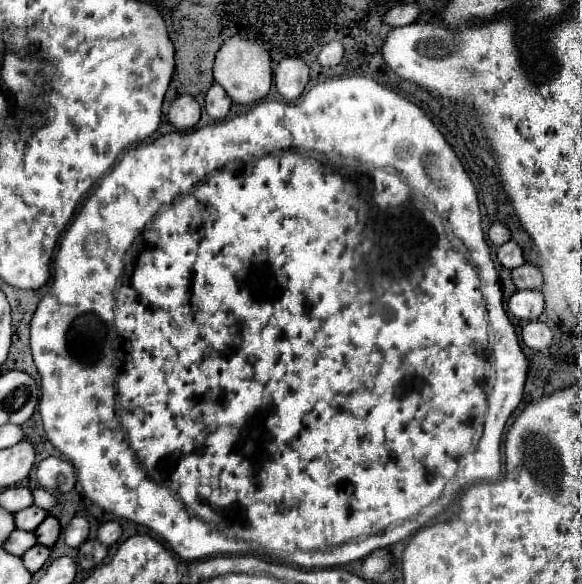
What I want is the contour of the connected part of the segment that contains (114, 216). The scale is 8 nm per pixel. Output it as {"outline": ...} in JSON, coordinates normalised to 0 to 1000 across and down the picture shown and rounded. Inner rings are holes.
{"outline":[[[543,104],[543,116],[533,116],[533,137],[531,137],[531,140],[529,140],[529,144],[527,144],[527,146],[526,146],[526,151],[524,151],[524,154],[522,154],[522,159],[521,159],[521,163],[519,163],[519,164],[517,164],[517,166],[515,166],[515,168],[512,168],[512,175],[502,175],[502,178],[491,178],[491,175],[474,175],[474,171],[450,171],[450,175],[443,175],[443,178],[440,178],[440,182],[436,182],[436,185],[433,185],[433,188],[430,188],[430,192],[423,192],[423,195],[412,195],[412,199],[402,199],[402,202],[399,202],[399,205],[385,205],[385,209],[371,209],[371,212],[357,212],[357,216],[347,216],[347,219],[333,219],[333,223],[323,223],[323,226],[292,226],[292,229],[282,229],[282,233],[275,233],[275,236],[271,236],[271,240],[265,240],[265,243],[261,243],[261,247],[244,247],[244,250],[234,250],[234,253],[227,253],[227,257],[220,257],[220,260],[216,260],[216,264],[213,264],[213,271],[210,271],[210,274],[206,274],[206,277],[203,277],[203,281],[199,281],[199,284],[196,284],[196,288],[192,288],[192,291],[189,291],[189,298],[182,298],[182,301],[179,301],[179,305],[175,305],[175,312],[172,312],[172,318],[168,318],[168,322],[165,322],[165,325],[162,325],[162,332],[158,332],[158,336],[155,336],[155,339],[151,339],[151,342],[148,342],[148,349],[144,349],[144,353],[141,353],[141,360],[137,360],[137,366],[134,366],[134,370],[131,370],[131,372],[129,372],[129,373],[127,373],[127,377],[125,377],[125,380],[124,380],[124,382],[122,382],[122,384],[120,384],[120,390],[117,390],[117,394],[113,394],[113,396],[112,396],[112,397],[110,397],[110,402],[108,402],[108,404],[107,404],[107,406],[105,406],[105,411],[103,411],[103,421],[100,421],[100,435],[96,435],[96,445],[93,445],[93,469],[89,469],[89,490],[86,490],[86,497],[82,497],[82,500],[79,500],[79,503],[76,503],[76,507],[72,507],[72,514],[69,514],[69,517],[65,517],[65,527],[62,527],[62,534],[58,534],[58,545],[55,545],[55,551],[52,551],[52,596],[55,596],[55,610],[58,610],[58,623],[62,623],[62,630],[65,630],[65,640],[69,640],[69,671],[72,671],[72,675],[69,675],[69,692],[65,692],[65,702],[69,702],[69,712],[72,712],[72,723],[76,723],[76,733],[79,733],[79,747],[82,747],[82,753],[86,753],[86,757],[89,757],[89,764],[93,764],[93,767],[96,767],[96,771],[103,771],[103,774],[107,774],[107,777],[110,777],[110,781],[117,781],[117,788],[120,788],[120,791],[124,791],[124,795],[127,795],[127,801],[131,801],[131,815],[134,815],[134,825],[137,825],[137,832],[141,832],[141,839],[144,839],[144,846],[148,846],[148,849],[151,849],[151,853],[155,853],[155,856],[158,856],[158,860],[162,860],[162,863],[168,863],[168,866],[172,866],[172,870],[175,870],[175,873],[182,873],[182,877],[189,877],[189,880],[196,880],[196,884],[203,884],[203,887],[216,887],[216,890],[227,890],[227,894],[234,894],[234,897],[244,897],[244,901],[251,901],[251,904],[254,904],[254,906],[256,906],[256,909],[259,909],[259,911],[265,911],[265,914],[266,914],[266,916],[270,916],[270,918],[273,918],[273,920],[275,920],[275,923],[277,923],[277,925],[280,925],[280,926],[282,926],[282,928],[289,928],[289,932],[292,932],[292,938],[296,938],[296,942],[299,942],[299,945],[302,945],[302,949],[306,949],[306,952],[309,952],[309,955],[316,955],[316,959],[326,959],[326,962],[330,962],[330,959],[344,959],[344,955],[361,955],[361,952],[375,952],[375,949],[385,949],[385,952],[388,952],[388,949],[431,949],[431,950],[436,950],[436,952],[440,952],[440,954],[445,954],[445,955],[448,955],[448,954],[450,954],[450,955],[454,955],[454,957],[455,957],[455,959],[459,959],[459,961],[464,961],[464,959],[466,959],[466,961],[478,961],[478,962],[479,962],[479,964],[485,964],[485,966],[497,966],[497,967],[503,967],[503,966],[507,966],[507,967],[510,967],[510,969],[515,969],[515,971],[519,971],[519,973],[543,973],[543,969],[557,969],[557,973],[567,973],[567,969],[584,969],[584,966],[595,966],[595,962],[605,962],[605,959],[615,959],[615,955],[625,955],[625,952],[629,952],[629,949],[636,949],[636,945],[639,945],[639,942],[646,942],[646,938],[656,938],[656,935],[670,935],[670,932],[677,932],[677,928],[684,928],[684,925],[694,925],[694,921],[701,921],[701,918],[704,918],[704,914],[711,914],[711,911],[715,911],[715,908],[718,908],[718,904],[727,904],[727,902],[730,902],[730,901],[732,901],[732,899],[739,899],[739,897],[744,897],[744,896],[746,896],[746,894],[747,894],[747,889],[749,889],[749,884],[753,884],[753,880],[759,880],[759,878],[765,878],[765,877],[766,877],[766,875],[770,875],[770,873],[771,873],[771,872],[773,872],[773,870],[775,870],[775,868],[777,868],[777,863],[778,863],[778,860],[780,860],[780,854],[782,854],[782,851],[784,851],[784,848],[785,848],[785,846],[787,846],[787,842],[789,842],[789,841],[790,841],[790,839],[792,839],[792,841],[794,841],[794,839],[797,839],[797,837],[799,837],[799,836],[801,836],[801,834],[802,834],[802,832],[806,832],[806,830],[808,830],[808,829],[811,829],[811,825],[821,825],[821,822],[849,822],[849,818],[856,818],[856,812],[859,812],[859,747],[863,747],[863,736],[866,736],[866,729],[869,729],[869,723],[873,723],[873,716],[876,716],[876,709],[880,709],[880,705],[883,705],[883,699],[887,699],[887,695],[890,695],[890,692],[893,692],[893,685],[897,685],[897,671],[900,671],[900,651],[904,651],[904,634],[907,634],[907,620],[904,620],[904,610],[900,610],[900,603],[897,603],[897,596],[893,596],[893,586],[890,586],[890,579],[887,579],[887,572],[883,572],[883,562],[880,562],[880,555],[876,555],[876,548],[873,548],[873,541],[869,541],[869,534],[866,534],[866,524],[863,524],[863,490],[859,490],[859,483],[856,483],[856,466],[852,466],[852,459],[849,459],[849,449],[845,449],[845,438],[842,438],[842,425],[840,425],[840,421],[838,421],[838,418],[837,418],[837,414],[835,414],[835,409],[833,409],[833,406],[832,406],[832,396],[830,396],[830,392],[828,392],[828,387],[826,387],[826,365],[825,365],[825,356],[823,356],[823,348],[821,348],[821,339],[818,339],[818,325],[814,325],[814,318],[811,318],[811,308],[808,308],[808,305],[804,305],[804,298],[801,298],[801,295],[797,295],[797,288],[794,288],[794,281],[790,281],[790,274],[787,274],[787,267],[784,267],[784,264],[780,264],[780,257],[777,257],[777,253],[773,253],[773,250],[770,250],[770,243],[766,243],[766,240],[763,240],[763,233],[759,233],[759,229],[756,229],[756,226],[753,226],[753,219],[749,219],[749,216],[746,216],[746,212],[742,212],[742,205],[739,205],[739,202],[735,202],[735,199],[732,199],[732,195],[729,195],[729,192],[725,192],[725,188],[722,188],[722,185],[718,185],[718,182],[715,182],[715,178],[708,178],[708,175],[701,175],[701,171],[694,171],[694,168],[691,168],[691,164],[684,164],[684,161],[680,161],[680,158],[677,158],[677,154],[670,154],[670,151],[660,151],[660,147],[653,147],[653,144],[649,144],[649,140],[646,140],[646,137],[639,137],[639,134],[629,134],[629,130],[605,130],[605,128],[600,128],[600,130],[598,130],[598,134],[596,134],[596,130],[595,130],[595,132],[591,132],[591,130],[584,130],[584,132],[579,132],[579,134],[574,134],[574,135],[569,135],[569,137],[562,137],[562,135],[558,135],[558,137],[557,137],[557,139],[552,139],[552,137],[550,137],[550,135],[548,135],[548,132],[546,132],[546,128],[550,128],[550,127],[548,127],[548,125],[550,125],[550,123],[552,123],[552,122],[553,122],[553,116],[552,116],[552,113],[550,113],[550,111],[546,111],[546,110],[545,110],[545,104]],[[818,729],[830,729],[830,738],[828,738],[828,741],[825,741],[825,740],[823,740],[823,738],[821,738],[821,741],[820,741],[820,740],[818,740]],[[436,788],[450,788],[450,798],[447,798],[447,801],[430,801],[430,791],[436,791]],[[711,880],[718,880],[718,887],[708,887],[708,890],[701,890],[701,894],[694,894],[694,897],[687,897],[687,901],[680,901],[680,904],[677,904],[677,908],[674,908],[674,904],[667,904],[667,908],[660,908],[660,904],[663,904],[663,901],[667,901],[667,897],[674,897],[674,894],[687,894],[687,890],[698,890],[698,887],[704,887],[704,884],[711,884]]]}

